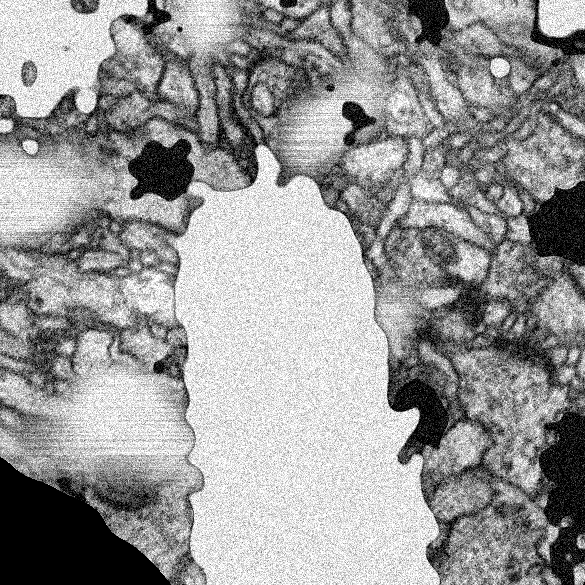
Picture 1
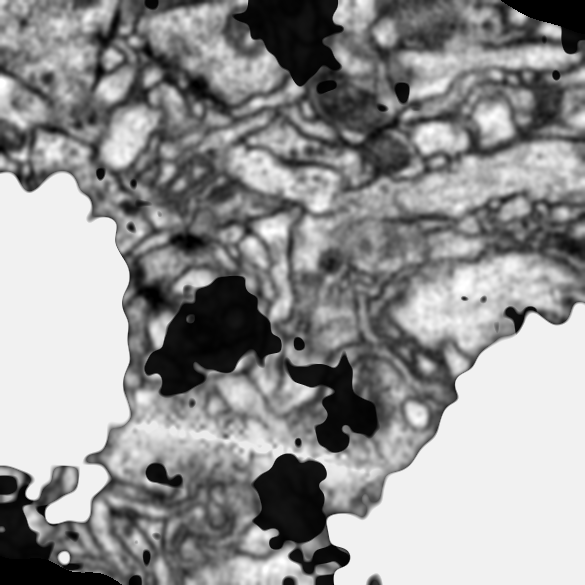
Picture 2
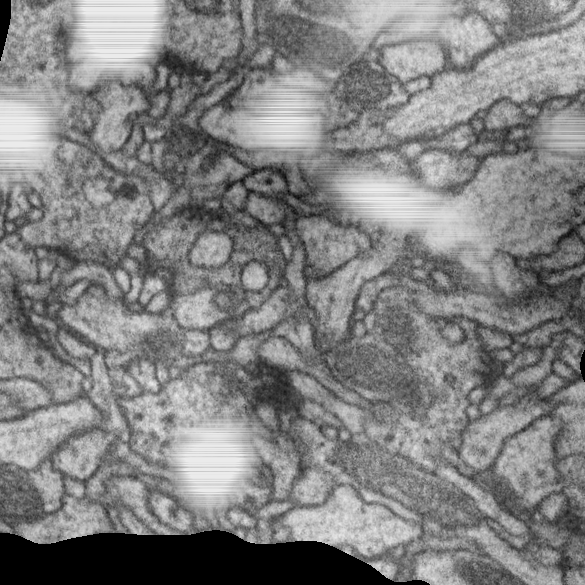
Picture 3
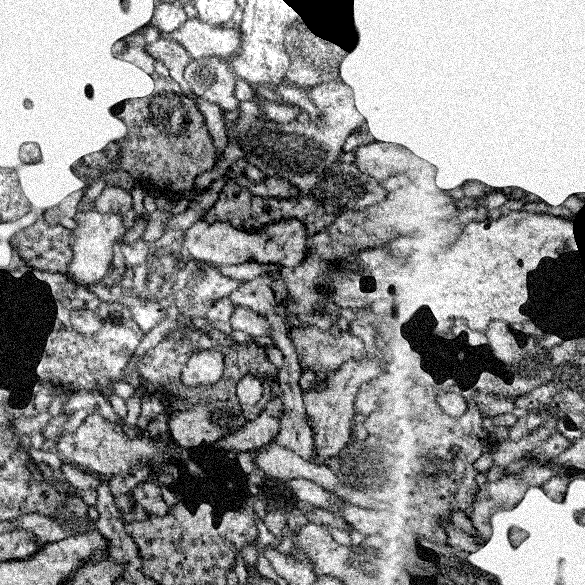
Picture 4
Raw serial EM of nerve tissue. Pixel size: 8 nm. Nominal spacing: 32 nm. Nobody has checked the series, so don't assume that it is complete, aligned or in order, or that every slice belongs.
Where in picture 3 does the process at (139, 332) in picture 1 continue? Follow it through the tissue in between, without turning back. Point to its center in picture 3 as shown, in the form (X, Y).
(405, 61)

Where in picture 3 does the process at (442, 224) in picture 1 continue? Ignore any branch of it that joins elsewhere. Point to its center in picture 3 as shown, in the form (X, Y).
(268, 317)

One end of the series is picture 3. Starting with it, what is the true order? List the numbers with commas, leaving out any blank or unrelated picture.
3, 4, 2, 1

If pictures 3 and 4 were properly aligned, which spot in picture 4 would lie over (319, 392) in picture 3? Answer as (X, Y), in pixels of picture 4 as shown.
(327, 498)

